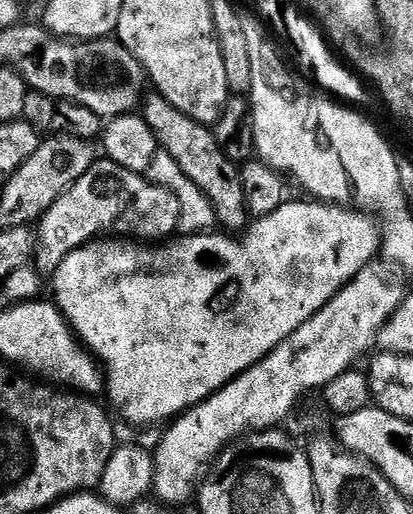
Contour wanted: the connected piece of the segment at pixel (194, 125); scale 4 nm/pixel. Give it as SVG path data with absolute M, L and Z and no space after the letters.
M156 90L143 99L140 115L148 130L156 134L159 149L172 154L176 166L180 166L180 170L184 170L184 174L188 174L188 178L196 182L196 186L200 186L200 194L204 194L204 198L212 202L215 221L219 225L223 224L227 233L241 233L247 227L248 213L244 202L244 188L240 186L239 165L224 158L224 150L216 146L213 131L207 125L188 118L188 114L176 110L176 106L172 106L172 102L168 102L168 98L164 98Z

